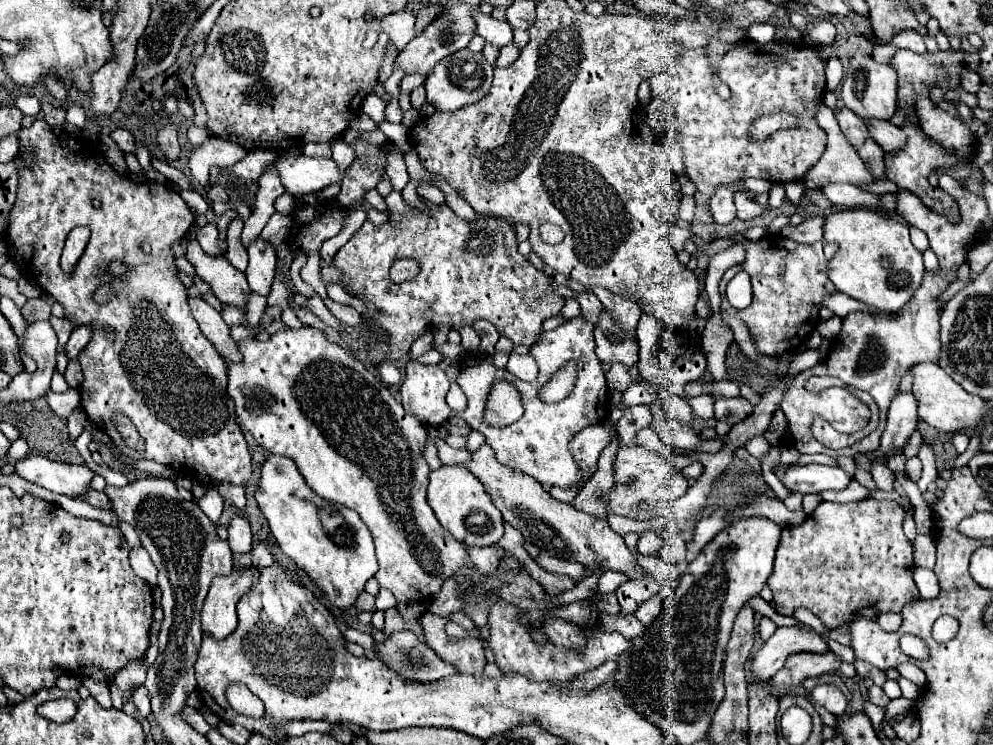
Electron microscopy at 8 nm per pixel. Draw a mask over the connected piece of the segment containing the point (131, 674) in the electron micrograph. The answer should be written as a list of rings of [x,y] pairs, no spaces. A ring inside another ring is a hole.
[[[131,662],[129,666],[121,668],[119,674],[113,678],[113,682],[109,684],[113,708],[121,708],[125,692],[131,690],[133,686],[141,686],[145,682],[145,676],[147,676],[147,666],[143,662]]]

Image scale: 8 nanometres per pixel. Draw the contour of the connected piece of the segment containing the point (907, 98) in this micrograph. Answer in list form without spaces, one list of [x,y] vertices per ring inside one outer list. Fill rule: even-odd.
[[[949,48],[949,50],[937,50],[937,52],[925,52],[925,54],[915,54],[911,50],[897,50],[893,60],[891,60],[891,66],[895,66],[897,74],[899,74],[899,96],[897,96],[897,106],[903,114],[903,126],[901,130],[905,132],[907,136],[907,142],[903,148],[899,148],[897,152],[889,152],[885,154],[885,174],[889,180],[893,180],[899,188],[903,190],[909,190],[913,192],[917,198],[923,200],[923,204],[939,214],[945,214],[951,222],[959,222],[955,220],[959,208],[957,208],[957,202],[951,194],[947,194],[943,188],[939,186],[931,186],[927,176],[931,174],[933,168],[961,168],[961,166],[969,166],[975,162],[975,156],[977,156],[977,136],[971,132],[969,124],[973,120],[973,112],[971,108],[965,104],[965,102],[953,102],[955,108],[957,108],[957,116],[951,116],[947,114],[943,108],[939,106],[933,106],[931,98],[929,98],[929,92],[933,88],[943,88],[943,90],[959,90],[961,88],[961,72],[963,72],[963,56],[965,56],[965,50],[963,48]],[[935,64],[943,64],[947,66],[949,70],[949,76],[947,78],[941,78],[939,76],[939,68]]]

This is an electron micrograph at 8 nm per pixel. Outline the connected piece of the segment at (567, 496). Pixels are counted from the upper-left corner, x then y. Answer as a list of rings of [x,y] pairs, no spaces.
[[[549,488],[549,494],[559,500],[559,502],[565,502],[565,504],[571,504],[577,496],[577,490],[561,490],[561,488]]]

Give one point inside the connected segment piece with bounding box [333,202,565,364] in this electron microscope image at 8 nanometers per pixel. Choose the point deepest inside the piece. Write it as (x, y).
(469, 270)

